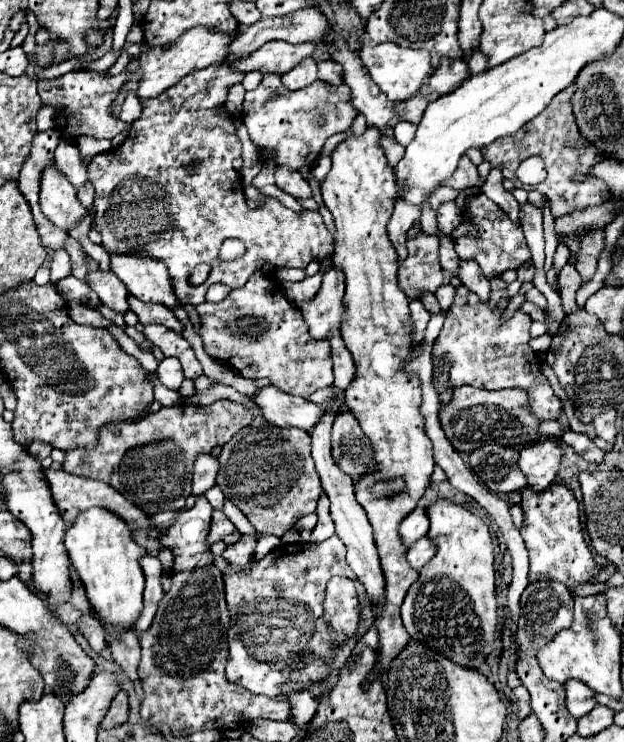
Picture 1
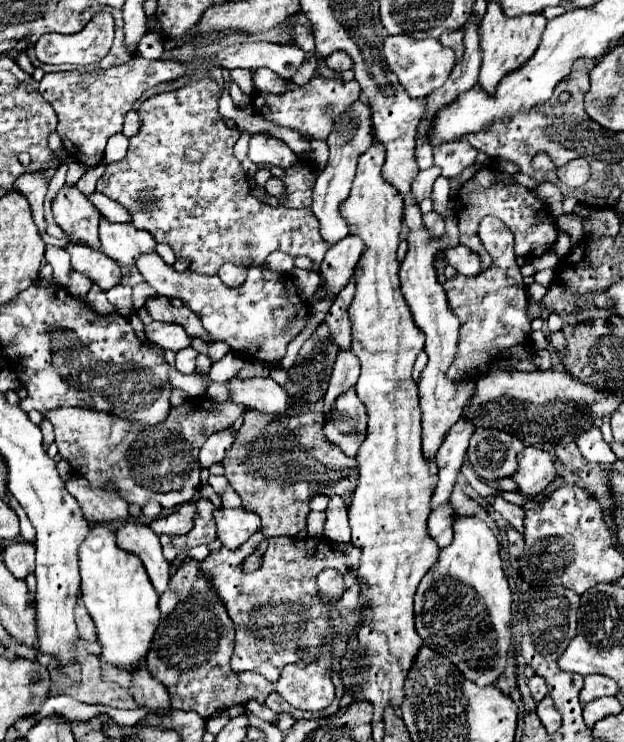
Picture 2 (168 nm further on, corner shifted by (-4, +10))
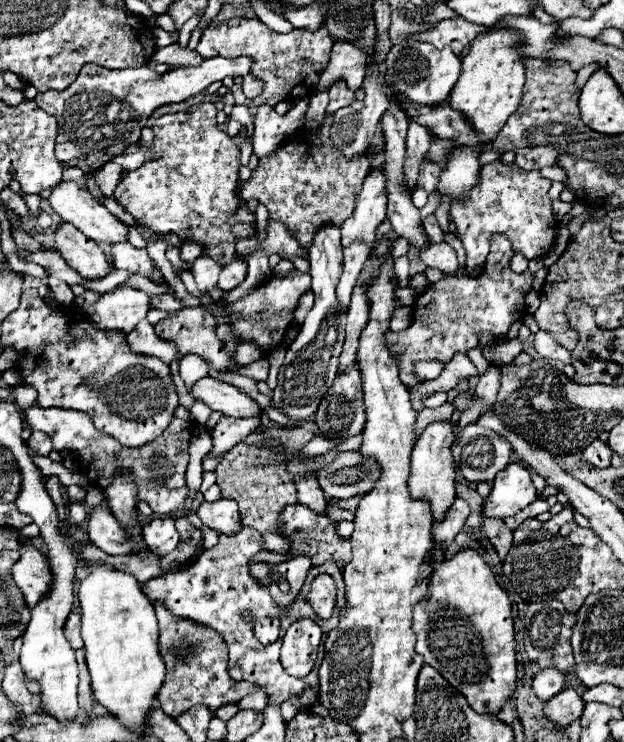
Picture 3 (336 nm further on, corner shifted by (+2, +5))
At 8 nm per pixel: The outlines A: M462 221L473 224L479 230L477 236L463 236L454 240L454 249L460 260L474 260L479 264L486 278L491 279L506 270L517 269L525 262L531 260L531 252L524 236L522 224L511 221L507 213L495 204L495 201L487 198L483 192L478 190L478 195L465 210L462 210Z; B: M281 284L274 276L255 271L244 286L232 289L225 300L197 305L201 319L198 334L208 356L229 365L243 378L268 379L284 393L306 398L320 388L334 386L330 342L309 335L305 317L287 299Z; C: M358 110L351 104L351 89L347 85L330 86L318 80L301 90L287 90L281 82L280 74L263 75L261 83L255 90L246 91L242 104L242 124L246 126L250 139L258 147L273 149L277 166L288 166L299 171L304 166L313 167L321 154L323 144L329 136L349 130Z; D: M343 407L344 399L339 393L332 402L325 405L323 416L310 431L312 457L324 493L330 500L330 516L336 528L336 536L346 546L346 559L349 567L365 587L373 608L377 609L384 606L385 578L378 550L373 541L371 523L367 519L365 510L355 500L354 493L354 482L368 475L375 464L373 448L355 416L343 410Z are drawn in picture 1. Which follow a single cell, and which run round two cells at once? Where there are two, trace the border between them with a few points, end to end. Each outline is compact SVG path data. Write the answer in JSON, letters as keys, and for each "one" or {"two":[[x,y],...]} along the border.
{"A":"one","B":"one","C":"one","D":{"two":[[343,410],[334,418],[330,429],[331,455],[336,465],[353,482]]}}

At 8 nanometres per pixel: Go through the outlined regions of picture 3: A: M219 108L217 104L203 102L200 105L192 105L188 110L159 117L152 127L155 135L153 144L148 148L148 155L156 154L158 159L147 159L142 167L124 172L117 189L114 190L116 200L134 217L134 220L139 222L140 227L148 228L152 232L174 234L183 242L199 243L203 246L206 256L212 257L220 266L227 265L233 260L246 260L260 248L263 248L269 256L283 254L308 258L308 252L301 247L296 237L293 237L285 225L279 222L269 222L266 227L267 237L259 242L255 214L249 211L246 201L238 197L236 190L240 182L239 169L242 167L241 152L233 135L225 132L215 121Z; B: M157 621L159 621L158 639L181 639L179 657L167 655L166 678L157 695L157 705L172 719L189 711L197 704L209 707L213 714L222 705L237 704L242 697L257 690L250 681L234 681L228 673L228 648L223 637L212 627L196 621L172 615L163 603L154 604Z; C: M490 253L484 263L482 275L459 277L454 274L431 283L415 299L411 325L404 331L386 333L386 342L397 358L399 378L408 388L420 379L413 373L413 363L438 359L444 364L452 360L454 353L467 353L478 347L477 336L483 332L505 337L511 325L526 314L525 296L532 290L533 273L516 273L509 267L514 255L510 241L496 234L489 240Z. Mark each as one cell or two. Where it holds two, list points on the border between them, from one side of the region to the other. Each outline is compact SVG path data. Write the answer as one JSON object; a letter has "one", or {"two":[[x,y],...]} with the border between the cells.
{"A":"one","B":"one","C":"one"}

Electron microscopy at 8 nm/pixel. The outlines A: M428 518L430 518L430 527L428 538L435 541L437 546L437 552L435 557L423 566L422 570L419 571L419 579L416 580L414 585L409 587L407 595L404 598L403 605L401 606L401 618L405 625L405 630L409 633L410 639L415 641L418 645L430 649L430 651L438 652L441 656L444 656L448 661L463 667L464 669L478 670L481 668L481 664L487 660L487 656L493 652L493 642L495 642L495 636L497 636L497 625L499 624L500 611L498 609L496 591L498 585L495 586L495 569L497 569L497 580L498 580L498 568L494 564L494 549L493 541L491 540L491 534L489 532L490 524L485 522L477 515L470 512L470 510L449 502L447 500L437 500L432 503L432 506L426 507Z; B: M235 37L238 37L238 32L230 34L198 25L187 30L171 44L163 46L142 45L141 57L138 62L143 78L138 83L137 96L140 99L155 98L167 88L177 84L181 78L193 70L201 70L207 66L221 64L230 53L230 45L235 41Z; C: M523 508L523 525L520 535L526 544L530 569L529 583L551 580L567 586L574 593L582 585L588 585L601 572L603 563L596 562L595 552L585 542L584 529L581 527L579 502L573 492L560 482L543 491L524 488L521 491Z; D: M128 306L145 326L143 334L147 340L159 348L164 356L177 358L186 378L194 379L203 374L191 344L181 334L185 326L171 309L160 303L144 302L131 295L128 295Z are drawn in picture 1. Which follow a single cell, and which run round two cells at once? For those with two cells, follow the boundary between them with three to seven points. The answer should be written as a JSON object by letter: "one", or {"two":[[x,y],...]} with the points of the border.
{"A":"one","B":"one","C":"one","D":{"two":[[145,326],[152,323],[161,323],[180,334]]}}

